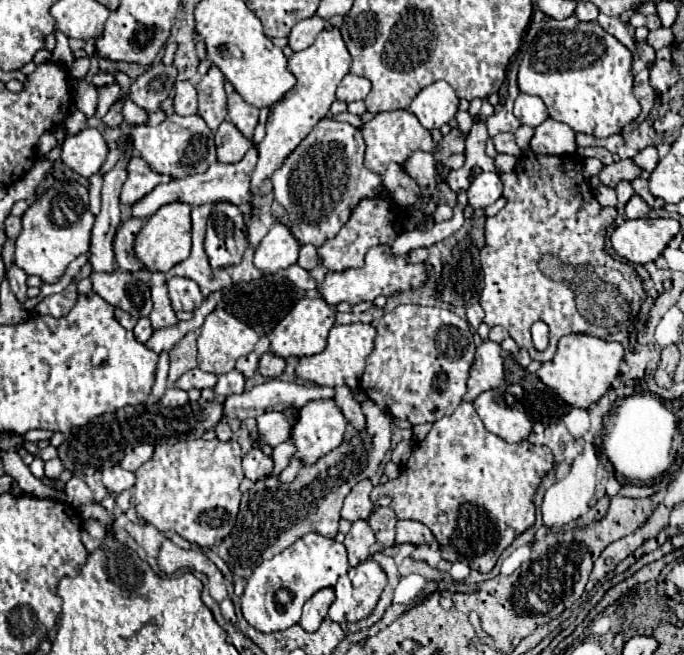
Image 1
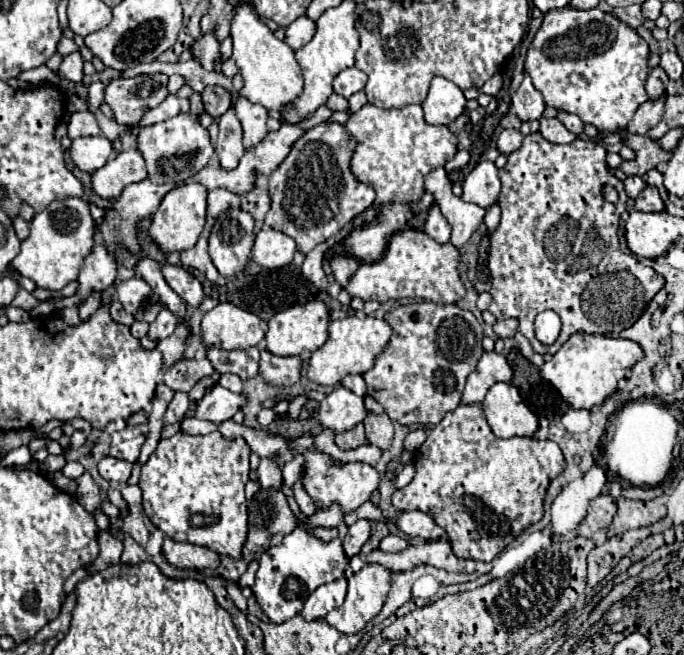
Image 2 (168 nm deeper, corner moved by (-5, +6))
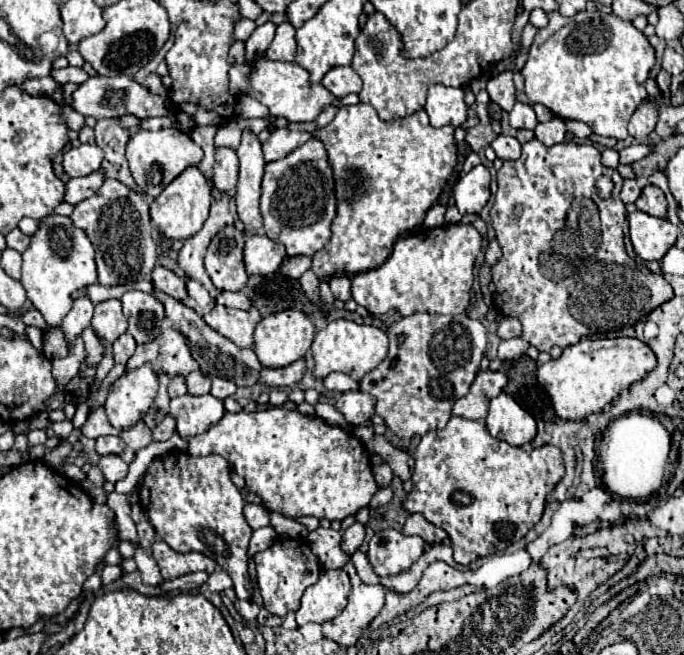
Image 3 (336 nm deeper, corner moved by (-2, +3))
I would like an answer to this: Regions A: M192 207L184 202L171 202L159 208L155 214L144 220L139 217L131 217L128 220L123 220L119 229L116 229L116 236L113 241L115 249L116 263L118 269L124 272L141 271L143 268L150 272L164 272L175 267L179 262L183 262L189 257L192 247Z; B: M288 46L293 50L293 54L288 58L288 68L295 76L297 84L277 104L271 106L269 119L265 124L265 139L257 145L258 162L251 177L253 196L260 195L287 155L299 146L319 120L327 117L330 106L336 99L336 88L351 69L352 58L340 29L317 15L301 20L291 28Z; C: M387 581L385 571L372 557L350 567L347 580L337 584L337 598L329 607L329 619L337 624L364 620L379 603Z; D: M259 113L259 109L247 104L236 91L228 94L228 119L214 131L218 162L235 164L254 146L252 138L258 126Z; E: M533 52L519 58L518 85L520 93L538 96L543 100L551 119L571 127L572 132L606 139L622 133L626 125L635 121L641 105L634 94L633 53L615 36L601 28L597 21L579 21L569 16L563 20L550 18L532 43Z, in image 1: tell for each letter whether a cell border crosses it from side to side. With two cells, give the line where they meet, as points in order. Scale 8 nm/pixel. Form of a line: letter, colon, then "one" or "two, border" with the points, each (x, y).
A: two, border (145, 220), (134, 240), (134, 253), (145, 267)
B: two, border (331, 26), (325, 27), (309, 45), (293, 52)
C: one
D: two, border (227, 120), (239, 130), (251, 141)
E: one

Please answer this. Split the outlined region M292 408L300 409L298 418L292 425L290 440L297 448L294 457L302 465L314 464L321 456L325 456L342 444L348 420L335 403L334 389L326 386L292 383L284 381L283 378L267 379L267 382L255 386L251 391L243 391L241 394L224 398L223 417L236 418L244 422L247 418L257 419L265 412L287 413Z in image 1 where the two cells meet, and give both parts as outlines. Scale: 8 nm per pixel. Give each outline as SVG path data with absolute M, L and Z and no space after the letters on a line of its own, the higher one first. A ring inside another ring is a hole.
M267 379L267 382L259 384L251 391L243 391L241 394L235 394L224 398L223 417L224 419L236 418L244 422L247 418L257 419L265 412L284 412L287 413L292 408L303 408L311 400L334 399L334 389L326 386L292 383L280 379Z
M334 399L311 400L311 403L300 408L298 418L292 425L290 440L297 448L294 453L295 459L302 465L314 464L321 456L325 456L342 444L347 426L348 420L343 412L340 412Z

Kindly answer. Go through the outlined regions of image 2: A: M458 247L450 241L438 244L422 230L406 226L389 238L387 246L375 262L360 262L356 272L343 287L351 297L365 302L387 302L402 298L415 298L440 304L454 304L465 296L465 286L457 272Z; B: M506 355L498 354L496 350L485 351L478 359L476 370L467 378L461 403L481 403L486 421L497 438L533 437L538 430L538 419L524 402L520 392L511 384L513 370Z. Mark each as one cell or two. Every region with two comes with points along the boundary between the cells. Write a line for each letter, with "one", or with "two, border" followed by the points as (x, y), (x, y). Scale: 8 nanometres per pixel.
A: one
B: two, border (510, 383), (503, 381), (494, 383), (487, 390), (481, 402)

